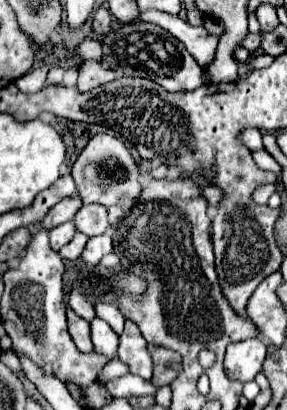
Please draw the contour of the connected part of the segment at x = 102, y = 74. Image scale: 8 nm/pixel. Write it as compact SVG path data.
M87 59L79 67L79 83L77 83L77 87L79 87L79 91L91 91L91 89L95 89L99 85L105 85L105 83L113 81L113 79L115 79L115 73L109 67L101 65L99 61Z

